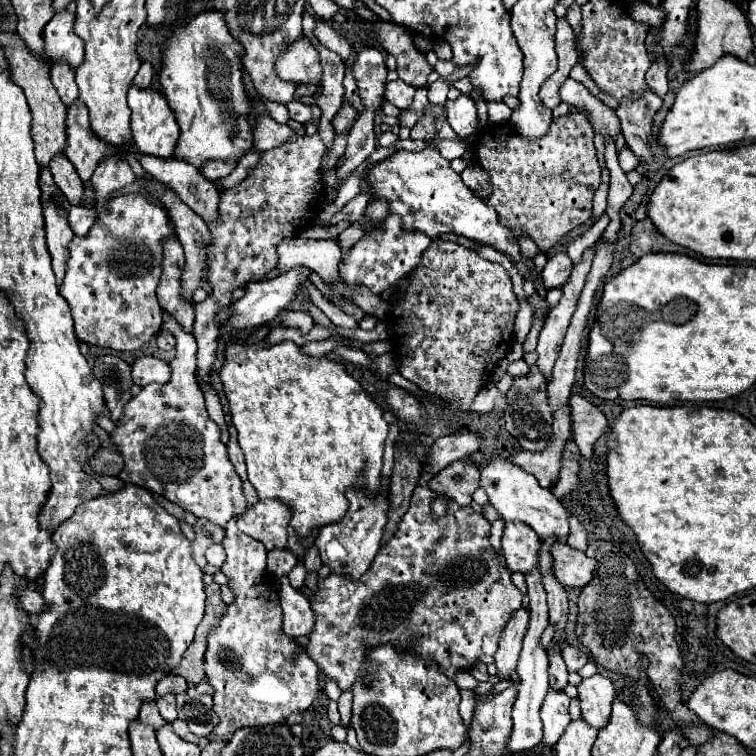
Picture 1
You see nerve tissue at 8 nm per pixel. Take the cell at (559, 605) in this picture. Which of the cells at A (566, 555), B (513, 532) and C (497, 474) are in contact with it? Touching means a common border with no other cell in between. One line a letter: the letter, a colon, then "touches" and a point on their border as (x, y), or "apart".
A: touches (553, 565)
B: touches (539, 553)
C: touches (550, 536)

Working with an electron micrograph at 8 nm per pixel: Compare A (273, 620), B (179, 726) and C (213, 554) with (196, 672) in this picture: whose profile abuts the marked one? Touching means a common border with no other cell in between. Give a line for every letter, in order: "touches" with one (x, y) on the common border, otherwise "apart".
A: touches (203, 666)
B: apart
C: apart

